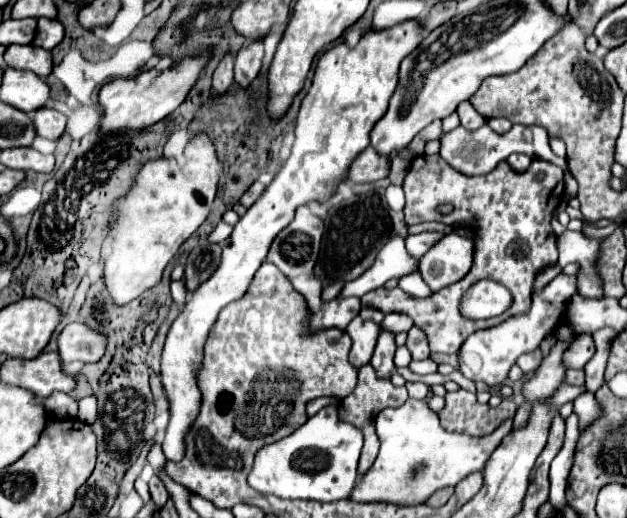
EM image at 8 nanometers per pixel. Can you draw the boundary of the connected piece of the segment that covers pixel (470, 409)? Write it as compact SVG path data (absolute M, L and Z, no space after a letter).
M458 390L446 394L446 408L438 412L444 430L458 434L472 434L480 438L482 434L492 434L504 418L512 418L516 414L516 404L510 398L504 398L498 408L490 408L488 404L478 404L476 394Z

